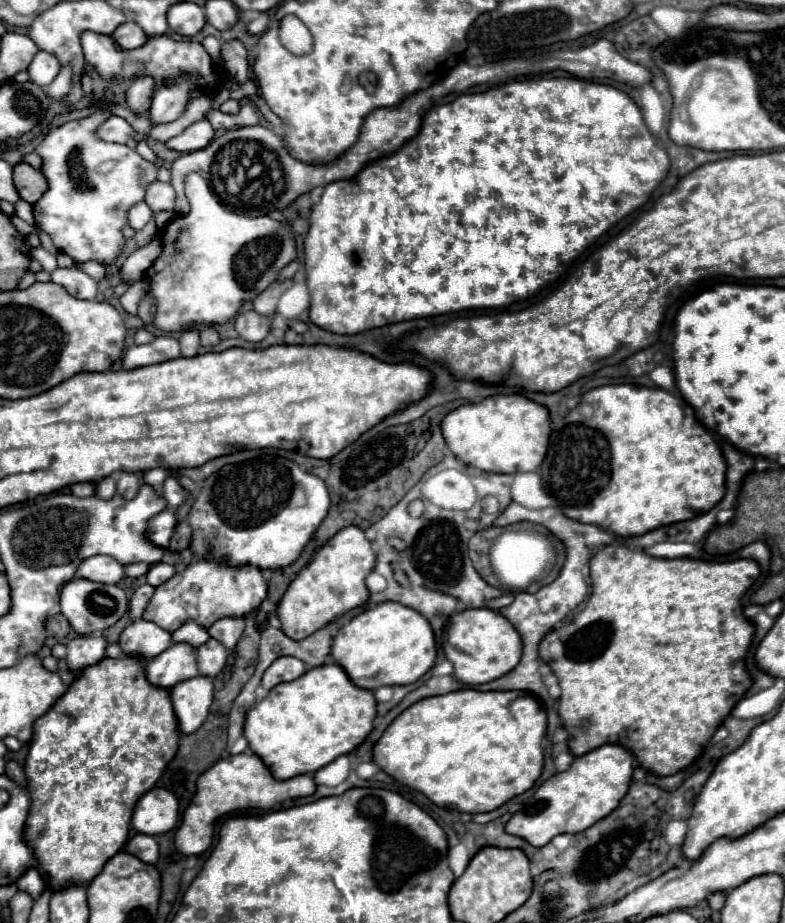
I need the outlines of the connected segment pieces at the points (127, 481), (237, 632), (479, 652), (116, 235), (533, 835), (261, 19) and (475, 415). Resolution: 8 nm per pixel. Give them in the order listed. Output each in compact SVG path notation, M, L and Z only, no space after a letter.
M121 471L121 477L117 481L117 493L125 499L133 499L139 491L139 477L137 473L127 473L127 471Z
M223 617L223 619L217 619L211 627L209 627L209 635L215 637L217 641L221 641L227 649L233 649L235 643L239 641L239 637L243 635L243 629L245 629L245 619L239 617Z
M465 609L451 615L447 623L447 643L449 651L445 651L445 657L453 663L453 675L465 685L481 685L507 675L519 663L523 649L515 627L491 609Z
M97 107L89 117L65 123L63 127L53 129L43 137L43 141L35 147L35 153L43 159L41 173L47 179L47 191L33 205L35 225L41 227L53 239L53 245L61 253L69 255L77 263L97 261L105 267L113 265L125 249L123 227L127 225L127 211L135 203L143 201L147 187L157 179L155 163L143 159L135 149L99 139L97 131L109 117L111 111L107 111L105 107Z
M601 745L581 757L575 757L567 771L555 773L551 779L541 783L525 807L509 819L505 831L523 837L533 847L543 847L561 833L581 833L607 817L619 805L629 789L633 767L633 755L621 745Z
M261 13L257 19L253 19L253 21L247 23L247 31L253 33L253 35L257 35L257 33L263 33L267 29L267 25L269 25L269 15Z
M493 395L483 399L481 403L467 403L461 405L445 415L441 421L441 433L451 449L451 453L461 459L465 465L477 467L487 473L519 473L519 471L537 471L545 459L547 445L549 445L549 411L525 399L523 395Z

